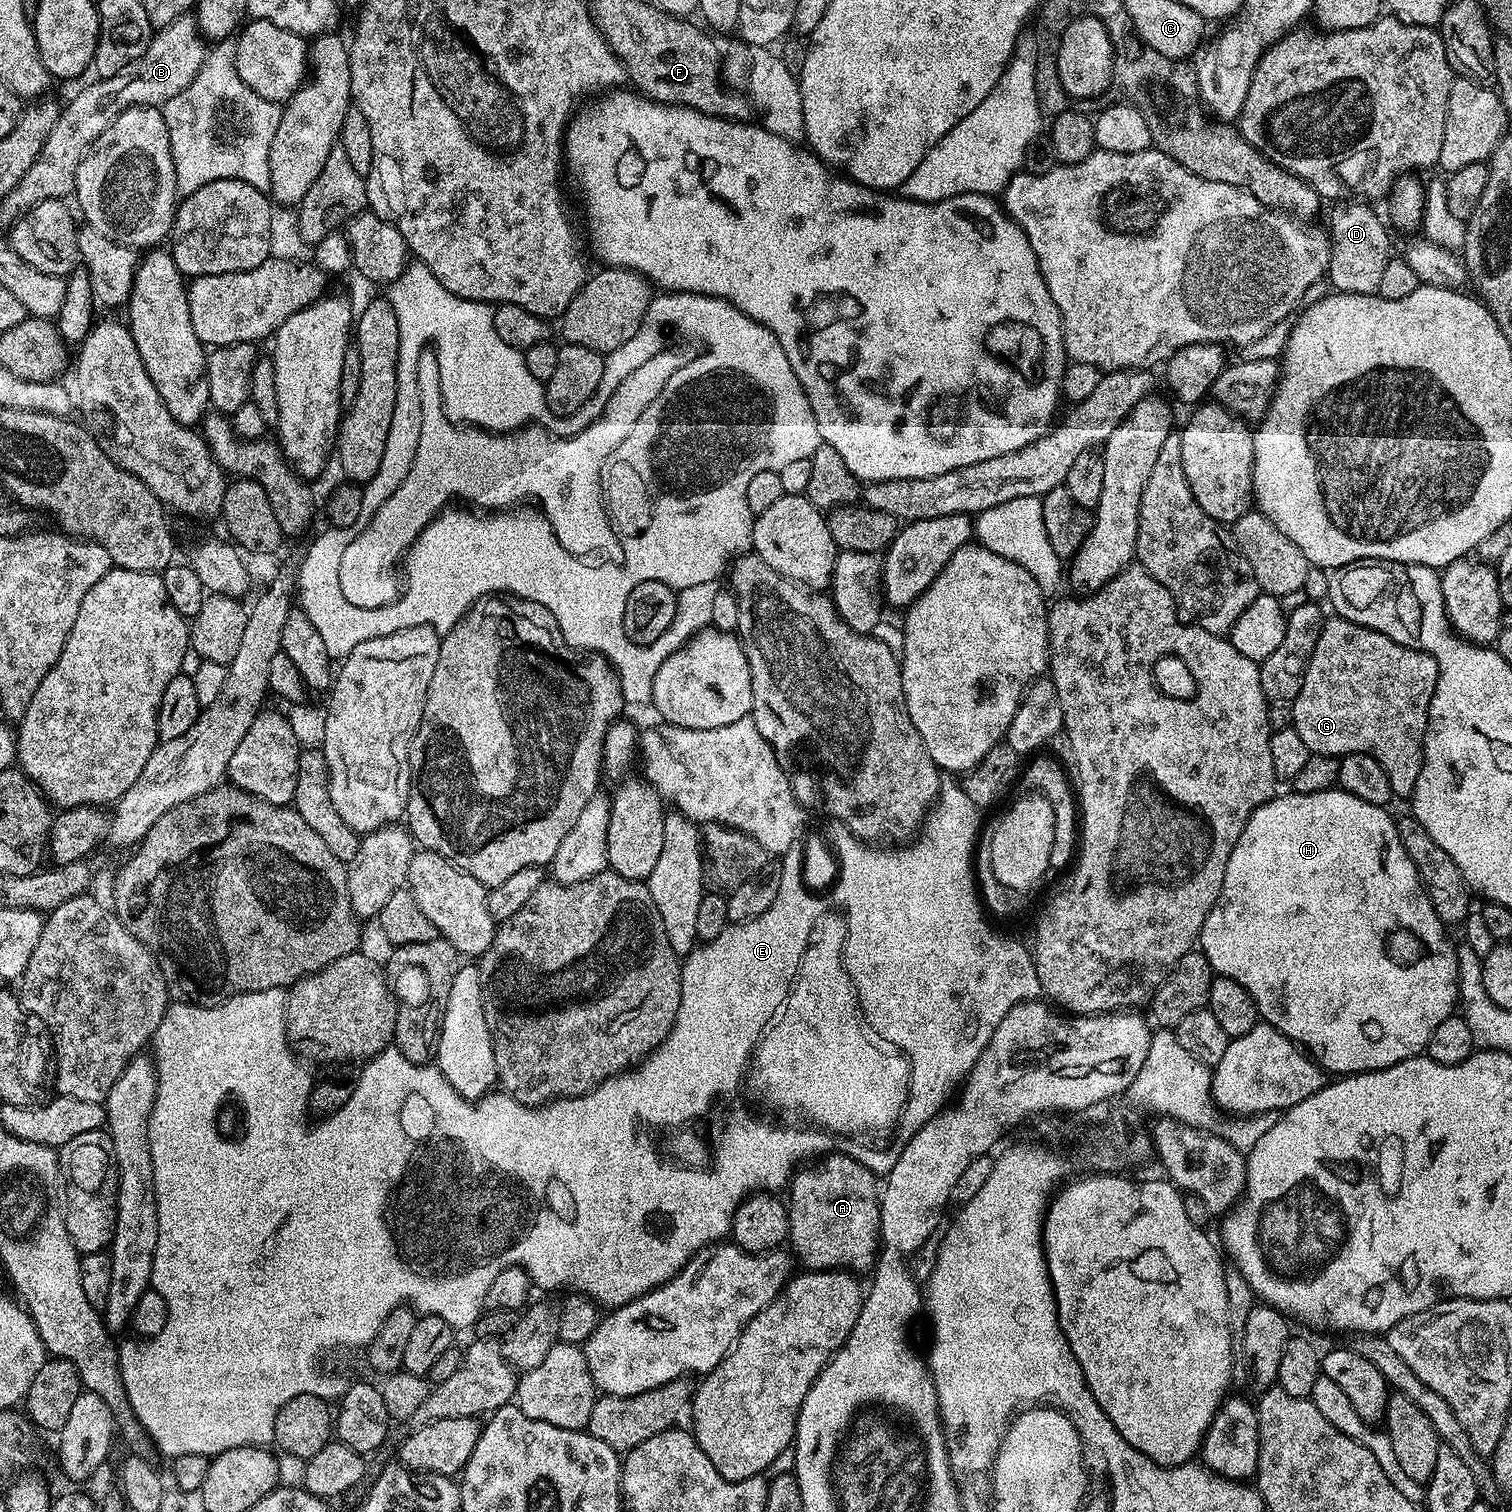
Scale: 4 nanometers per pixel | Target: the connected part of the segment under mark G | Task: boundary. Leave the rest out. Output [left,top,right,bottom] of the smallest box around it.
[1290,615,1438,797]

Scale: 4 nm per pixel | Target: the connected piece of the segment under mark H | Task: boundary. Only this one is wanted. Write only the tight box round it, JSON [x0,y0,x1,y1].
[1199,786,1460,1077]

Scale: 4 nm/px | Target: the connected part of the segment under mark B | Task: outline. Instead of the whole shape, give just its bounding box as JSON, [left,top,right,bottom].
[2,14,209,222]

